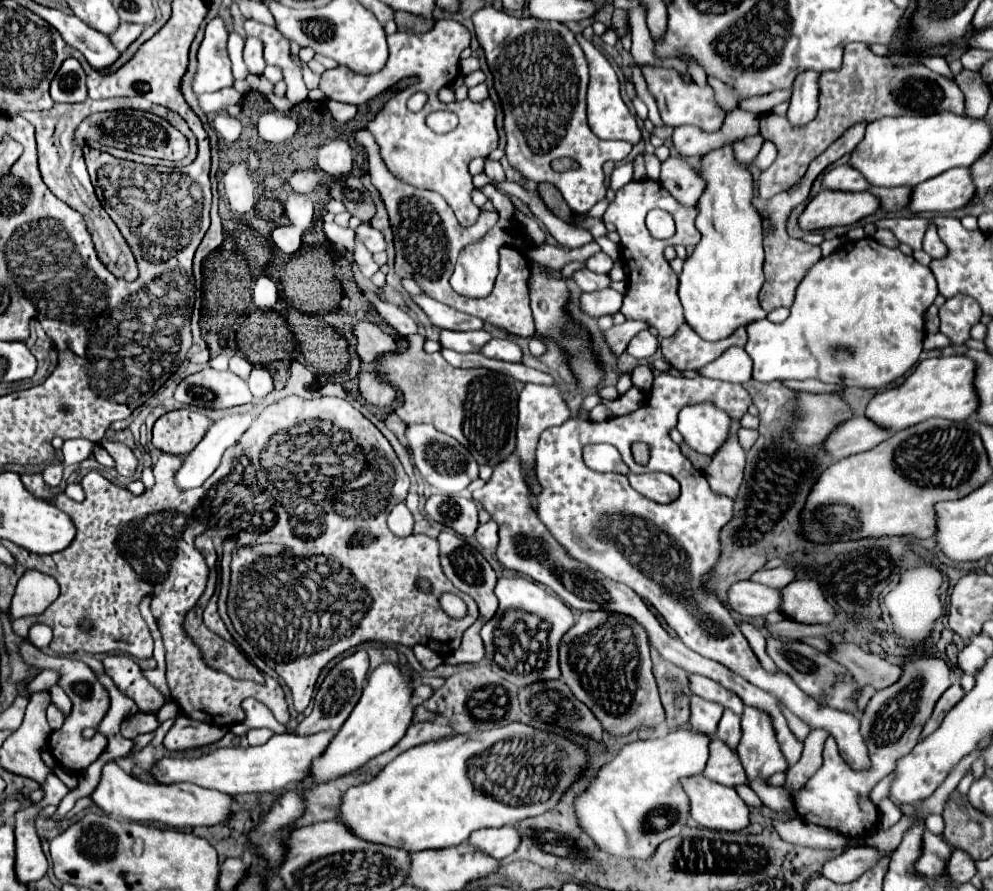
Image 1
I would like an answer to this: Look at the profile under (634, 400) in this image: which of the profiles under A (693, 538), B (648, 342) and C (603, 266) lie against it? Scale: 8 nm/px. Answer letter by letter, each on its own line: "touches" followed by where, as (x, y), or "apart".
A: touches (633, 410)
B: apart
C: apart

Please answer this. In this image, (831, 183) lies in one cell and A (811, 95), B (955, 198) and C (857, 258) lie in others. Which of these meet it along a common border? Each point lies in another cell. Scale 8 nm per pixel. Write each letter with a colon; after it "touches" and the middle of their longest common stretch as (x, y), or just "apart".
A: apart
B: apart
C: apart

